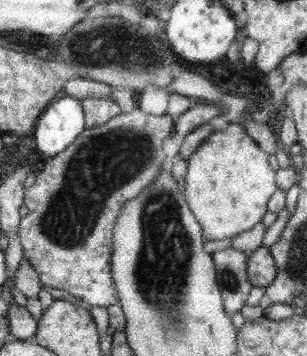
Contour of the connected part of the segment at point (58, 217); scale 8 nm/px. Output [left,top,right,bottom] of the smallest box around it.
[20,107,174,308]

